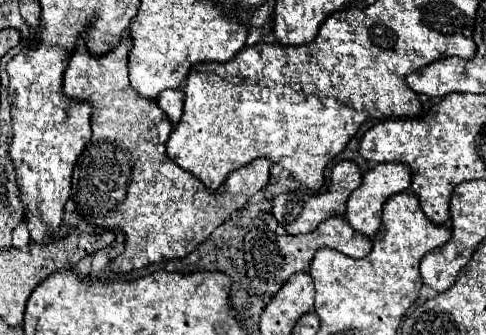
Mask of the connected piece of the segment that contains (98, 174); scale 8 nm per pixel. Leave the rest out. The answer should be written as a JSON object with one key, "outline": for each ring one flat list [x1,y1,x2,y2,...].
{"outline":[[125,36,107,54,97,56,91,54,85,40,79,38,63,80,65,94,91,100,93,104,93,114,91,114,93,136,91,142,81,152,81,156,77,158,77,164,73,168,71,198,77,204,77,212,93,224,89,226,93,232,121,228,125,234,125,250,109,266,105,266,105,252,93,254,91,274,99,280,135,280,155,272,155,262,159,262,161,270,189,274,191,266,187,254,195,250,201,242,205,242,217,226,221,226,235,210,243,208,247,200,253,194,257,194,261,188,265,188,269,182,271,162,267,158,257,158,251,164,231,172,217,190,207,190,201,180,197,180,193,174,185,172,173,160,169,160,165,152,165,138,171,134,173,124,167,118,167,114,157,106,155,100,143,98,135,94,135,90,131,88,129,68,127,68,131,46,133,46,131,36]]}

